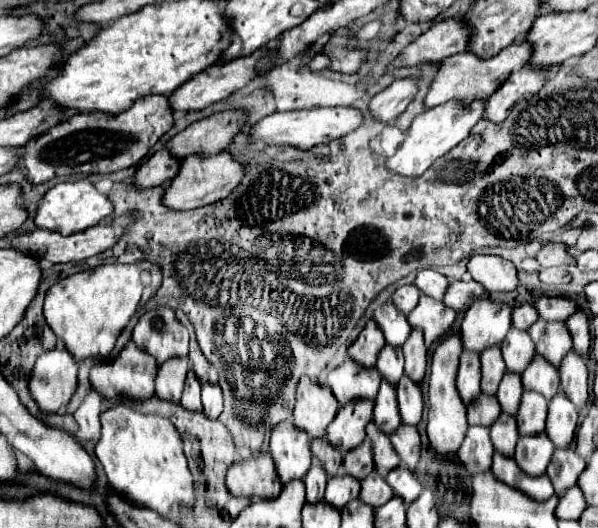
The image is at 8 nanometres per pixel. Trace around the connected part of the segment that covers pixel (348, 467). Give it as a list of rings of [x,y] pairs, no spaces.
[[[369,440],[345,452],[343,466],[345,466],[345,472],[357,480],[363,480],[369,472],[373,472],[373,456],[369,456]]]

